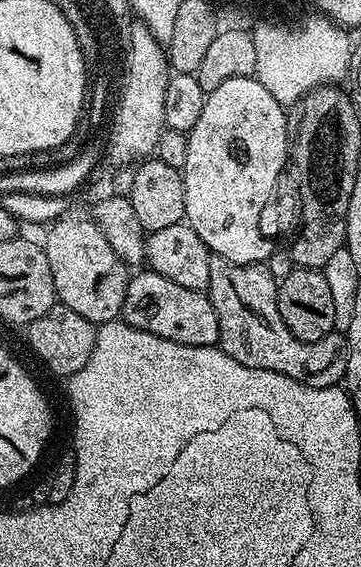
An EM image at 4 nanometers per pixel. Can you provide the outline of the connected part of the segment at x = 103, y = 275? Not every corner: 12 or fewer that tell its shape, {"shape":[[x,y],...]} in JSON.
{"shape":[[93,219],[49,223],[56,299],[99,326],[130,272]]}

